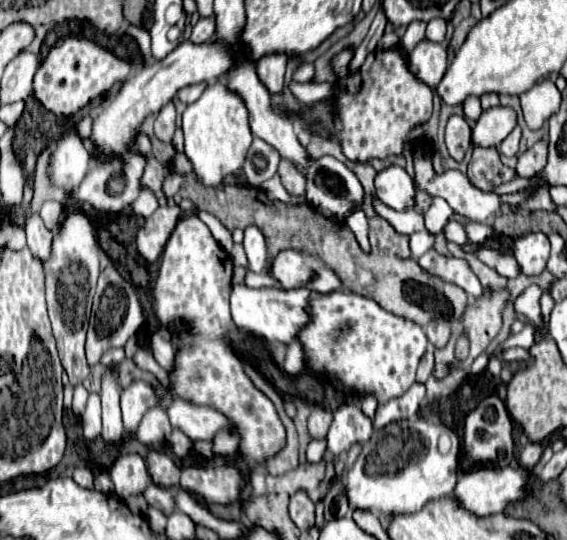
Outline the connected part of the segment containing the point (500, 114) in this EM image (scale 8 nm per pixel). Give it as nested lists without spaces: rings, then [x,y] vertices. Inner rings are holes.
[[[497,106],[485,110],[471,130],[471,142],[473,146],[483,146],[483,148],[497,146],[515,126],[517,126],[517,116],[511,108]]]

